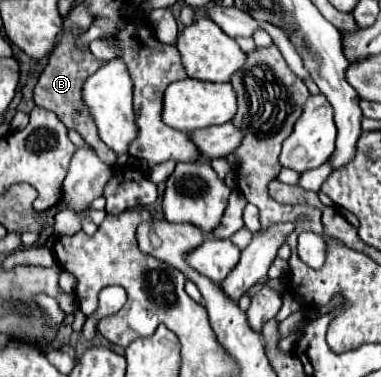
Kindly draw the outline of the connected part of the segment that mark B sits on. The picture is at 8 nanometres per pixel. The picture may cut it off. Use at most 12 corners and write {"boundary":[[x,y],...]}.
{"boundary":[[62,33],[34,87],[34,103],[56,113],[106,165],[116,155],[98,137],[82,81],[98,61]]}

